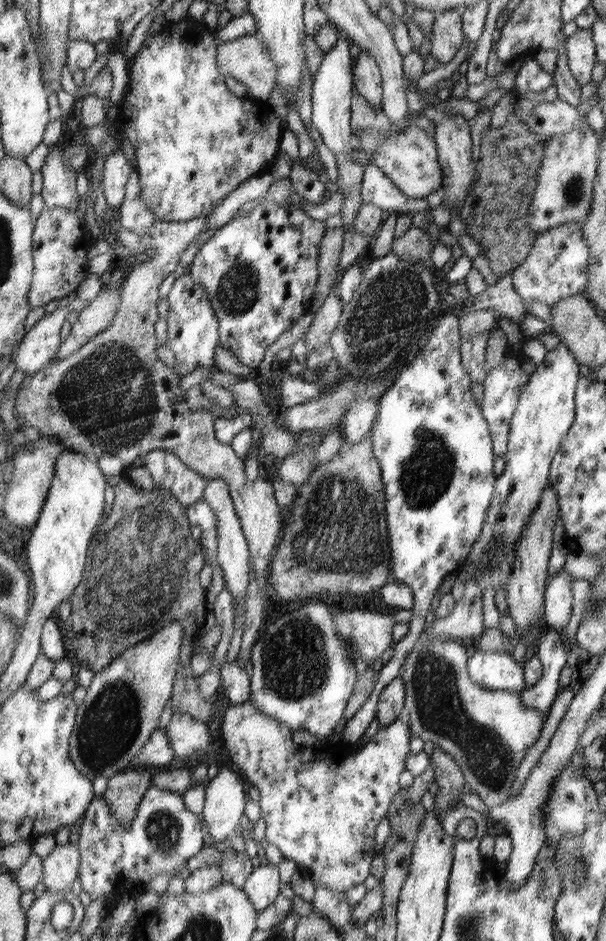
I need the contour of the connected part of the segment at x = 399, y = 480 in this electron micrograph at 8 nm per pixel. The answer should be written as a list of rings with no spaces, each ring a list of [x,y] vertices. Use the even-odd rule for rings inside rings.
[[[444,314],[428,337],[428,343],[413,360],[398,371],[391,388],[378,401],[378,414],[372,426],[372,455],[380,465],[385,494],[388,545],[391,548],[391,578],[411,588],[415,601],[411,608],[409,631],[396,643],[392,659],[383,665],[368,700],[343,728],[343,746],[353,747],[376,719],[377,702],[384,688],[400,675],[405,657],[425,631],[432,600],[448,575],[457,573],[467,560],[476,538],[483,532],[487,510],[495,494],[496,474],[492,472],[494,454],[490,427],[470,392],[470,376],[460,364],[460,331],[456,314]]]

